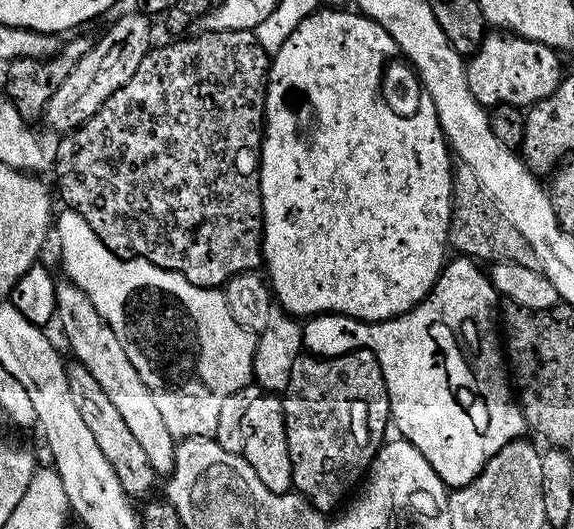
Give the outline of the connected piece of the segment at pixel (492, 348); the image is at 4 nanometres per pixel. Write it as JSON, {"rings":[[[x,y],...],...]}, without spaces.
{"rings":[[[454,256],[454,259],[451,257],[443,266],[442,272],[429,294],[418,305],[412,307],[405,314],[384,319],[382,322],[363,324],[355,318],[348,317],[348,315],[333,313],[316,314],[307,317],[302,322],[302,349],[305,353],[313,354],[316,358],[335,358],[337,354],[341,354],[345,350],[360,350],[363,348],[374,353],[380,364],[380,372],[384,372],[384,384],[390,397],[390,417],[393,429],[398,429],[402,433],[399,435],[422,453],[424,460],[428,460],[428,464],[432,464],[436,476],[440,476],[440,480],[448,488],[466,486],[472,480],[476,480],[476,476],[485,468],[488,460],[492,460],[492,456],[496,456],[496,452],[500,452],[500,448],[504,448],[509,442],[521,439],[523,437],[522,430],[527,429],[522,407],[516,401],[511,379],[508,377],[508,366],[504,361],[504,346],[500,341],[499,327],[496,325],[496,311],[500,306],[500,295],[494,289],[494,284],[490,281],[487,271],[485,269],[481,270],[481,268],[483,269],[475,259],[465,256]]]}

